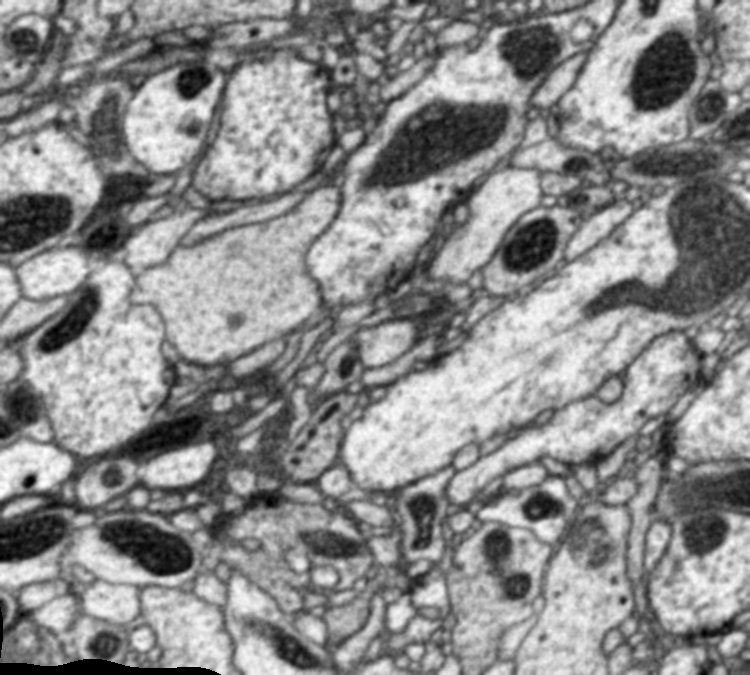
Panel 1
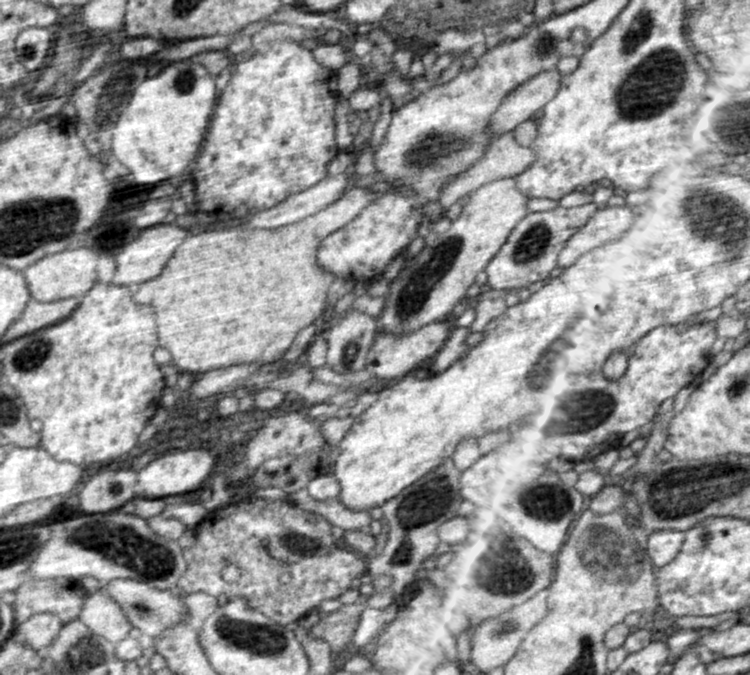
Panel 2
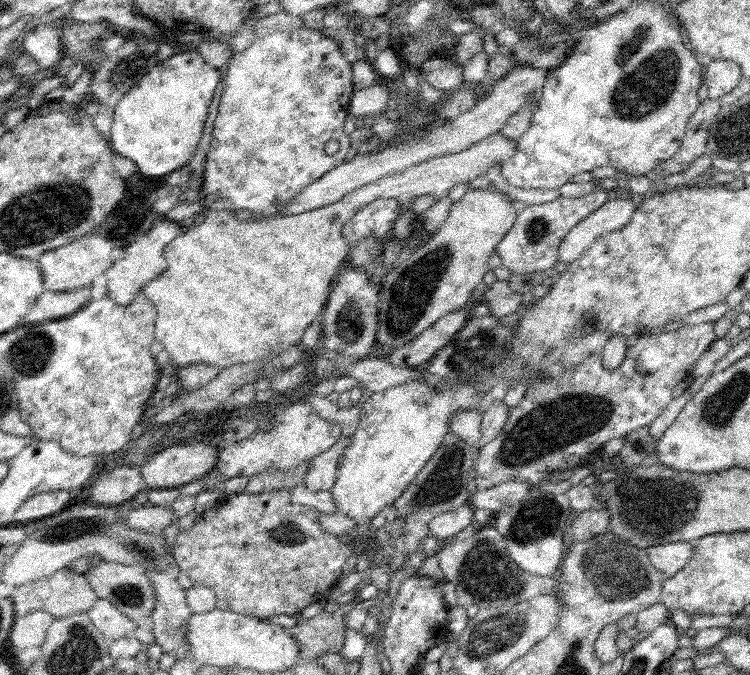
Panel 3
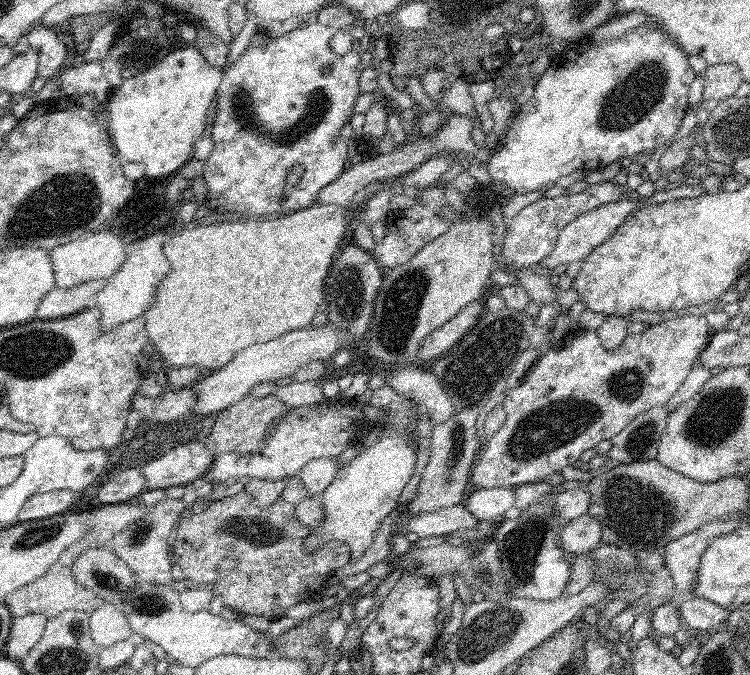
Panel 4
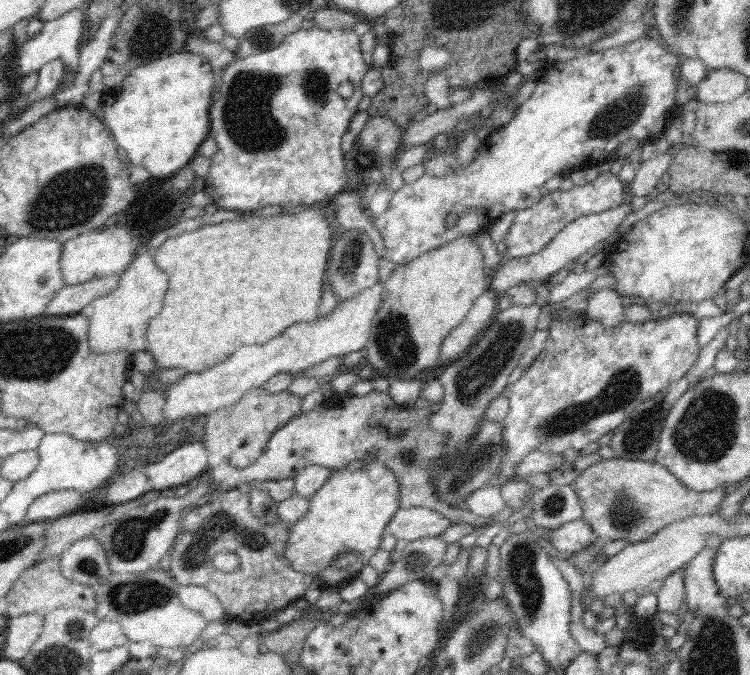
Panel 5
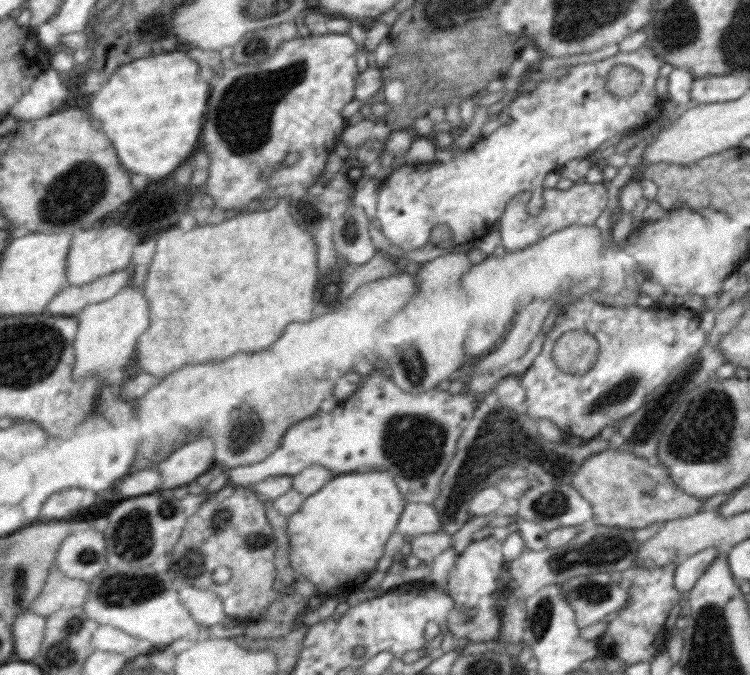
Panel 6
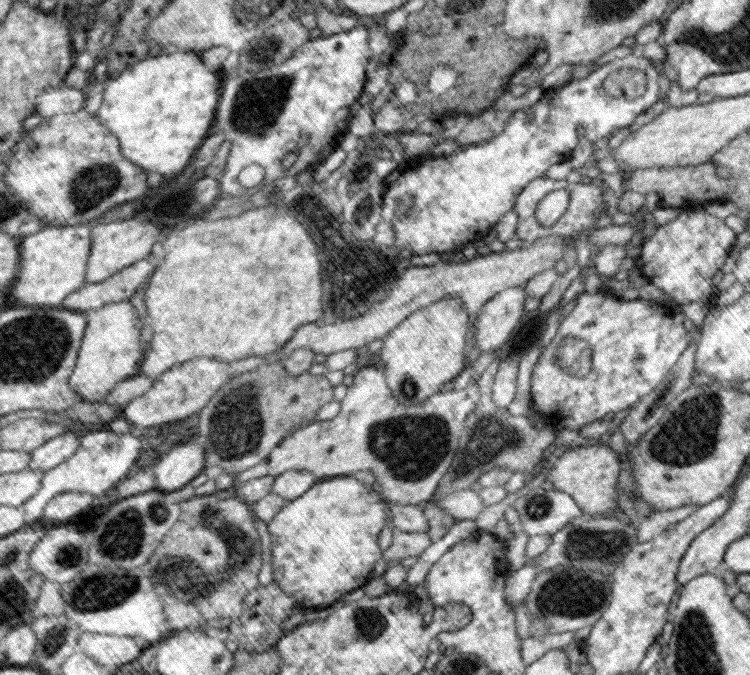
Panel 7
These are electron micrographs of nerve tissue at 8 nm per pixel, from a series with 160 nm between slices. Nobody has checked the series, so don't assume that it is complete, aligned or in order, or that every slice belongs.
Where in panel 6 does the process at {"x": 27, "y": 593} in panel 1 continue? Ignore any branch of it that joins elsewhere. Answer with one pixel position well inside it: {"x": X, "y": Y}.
{"x": 61, "y": 591}

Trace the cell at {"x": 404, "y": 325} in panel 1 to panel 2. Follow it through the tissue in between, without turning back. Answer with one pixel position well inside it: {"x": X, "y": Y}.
{"x": 390, "y": 357}

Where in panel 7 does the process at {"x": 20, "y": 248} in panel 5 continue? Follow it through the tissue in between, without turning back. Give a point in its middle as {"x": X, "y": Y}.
{"x": 54, "y": 263}

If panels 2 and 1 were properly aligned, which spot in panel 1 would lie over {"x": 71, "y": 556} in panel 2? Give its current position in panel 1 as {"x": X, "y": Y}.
{"x": 75, "y": 549}

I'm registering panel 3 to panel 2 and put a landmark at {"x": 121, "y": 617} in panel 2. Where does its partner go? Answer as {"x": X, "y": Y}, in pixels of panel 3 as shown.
{"x": 125, "y": 610}

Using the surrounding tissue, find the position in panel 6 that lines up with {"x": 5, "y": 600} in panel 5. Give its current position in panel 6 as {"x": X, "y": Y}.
{"x": 13, "y": 597}

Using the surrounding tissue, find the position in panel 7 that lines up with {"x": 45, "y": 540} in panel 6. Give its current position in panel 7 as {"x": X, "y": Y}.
{"x": 37, "y": 543}

